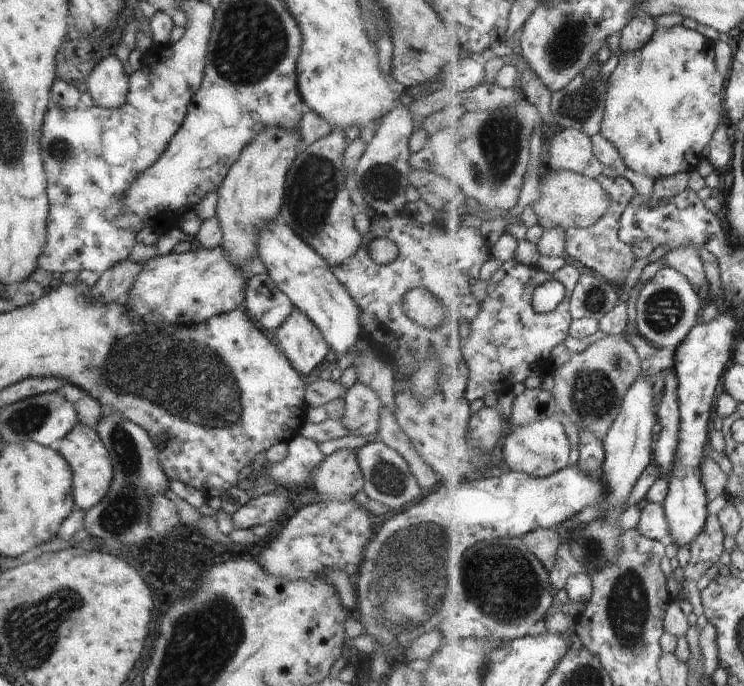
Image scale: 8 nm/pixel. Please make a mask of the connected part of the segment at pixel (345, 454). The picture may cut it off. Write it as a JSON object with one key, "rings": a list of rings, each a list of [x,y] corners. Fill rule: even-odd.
{"rings":[[[337,450],[318,465],[313,480],[321,501],[346,502],[363,491],[364,478],[354,452]]]}

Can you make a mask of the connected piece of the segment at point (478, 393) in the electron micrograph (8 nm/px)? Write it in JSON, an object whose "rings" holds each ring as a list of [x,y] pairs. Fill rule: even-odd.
{"rings":[[[516,260],[505,262],[497,270],[497,273],[482,288],[484,303],[481,313],[464,331],[463,347],[465,357],[470,365],[469,386],[466,391],[466,398],[469,401],[478,406],[489,394],[501,396],[513,386],[522,386],[522,382],[530,382],[530,378],[534,378],[534,374],[544,378],[549,373],[554,372],[553,350],[558,345],[565,343],[570,336],[570,326],[575,320],[571,311],[573,294],[582,275],[580,268],[574,264],[566,264],[562,270],[558,270],[554,275],[542,271],[537,265],[528,266]],[[554,279],[558,279],[558,282],[562,282],[566,286],[568,298],[558,306],[556,312],[542,314],[534,306],[534,293],[541,284],[546,284]]]}

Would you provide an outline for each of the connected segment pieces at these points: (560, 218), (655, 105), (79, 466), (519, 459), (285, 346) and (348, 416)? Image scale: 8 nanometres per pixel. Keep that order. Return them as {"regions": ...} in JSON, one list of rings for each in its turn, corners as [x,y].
{"regions":[[[[549,169],[545,172],[542,188],[542,200],[538,204],[531,204],[538,223],[546,229],[562,226],[586,228],[598,224],[612,206],[611,197],[602,188],[597,179],[591,179],[574,171],[554,172]]],[[[682,24],[660,28],[644,48],[623,51],[610,78],[601,135],[614,144],[627,168],[655,180],[697,170],[706,158],[705,153],[718,128],[727,121],[725,90],[728,78],[718,68],[717,43]]],[[[78,422],[64,438],[54,441],[51,447],[68,462],[72,469],[72,490],[75,504],[84,511],[100,504],[104,500],[104,496],[108,494],[114,470],[112,470],[112,461],[108,449],[104,446],[95,429]]],[[[554,415],[528,426],[515,426],[502,444],[504,458],[511,470],[526,472],[530,476],[549,477],[570,464],[572,442],[564,423]]],[[[294,308],[275,330],[278,350],[304,378],[328,356],[332,356],[320,329],[306,314]]],[[[355,382],[342,397],[345,408],[340,421],[348,435],[364,436],[378,432],[378,420],[384,405],[370,386]]]]}

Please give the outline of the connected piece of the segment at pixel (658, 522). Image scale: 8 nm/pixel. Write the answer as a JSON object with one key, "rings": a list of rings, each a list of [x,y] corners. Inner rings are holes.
{"rings":[[[650,502],[643,509],[638,530],[642,530],[642,534],[648,538],[662,541],[666,546],[672,544],[672,528],[668,522],[665,504]]]}

